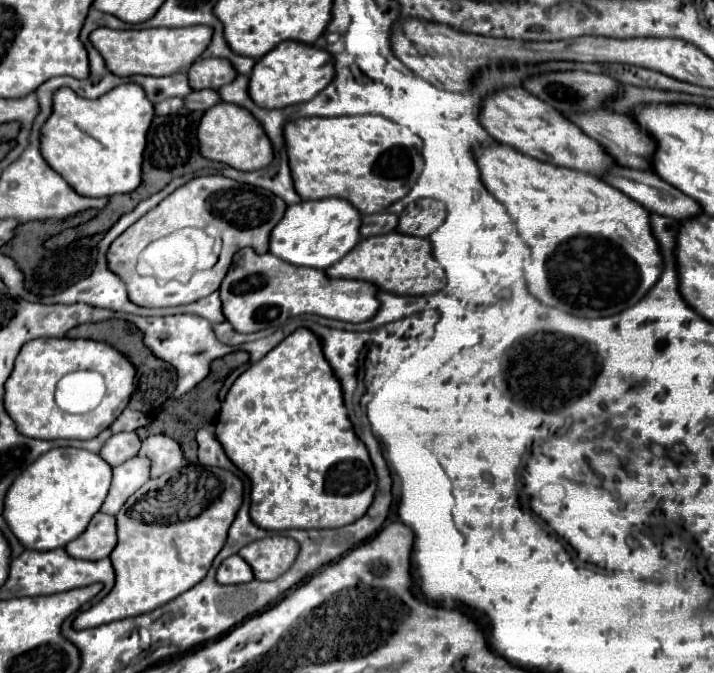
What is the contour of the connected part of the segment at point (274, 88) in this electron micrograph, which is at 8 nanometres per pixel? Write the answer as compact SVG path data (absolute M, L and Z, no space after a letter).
M284 41L256 61L248 77L250 99L264 109L284 109L306 103L318 95L334 77L334 61L324 49L316 49L296 41Z

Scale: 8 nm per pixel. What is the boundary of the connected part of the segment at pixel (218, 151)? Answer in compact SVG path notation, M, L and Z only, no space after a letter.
M218 103L212 109L208 109L198 123L196 137L200 139L202 157L216 161L216 163L230 165L238 171L258 171L272 161L272 145L266 133L262 131L260 123L254 117L250 117L246 109L238 105Z

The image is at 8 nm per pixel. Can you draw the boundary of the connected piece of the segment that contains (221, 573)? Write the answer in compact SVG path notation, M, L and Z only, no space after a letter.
M232 555L232 557L224 559L222 565L218 567L218 573L216 573L216 581L220 585L248 583L252 579L254 579L254 573L252 573L250 565L240 555Z

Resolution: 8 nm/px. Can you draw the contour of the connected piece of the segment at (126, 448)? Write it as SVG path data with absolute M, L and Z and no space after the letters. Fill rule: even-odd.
M116 433L112 435L100 451L100 457L108 461L108 465L116 467L128 459L132 459L140 449L140 439L136 433Z

